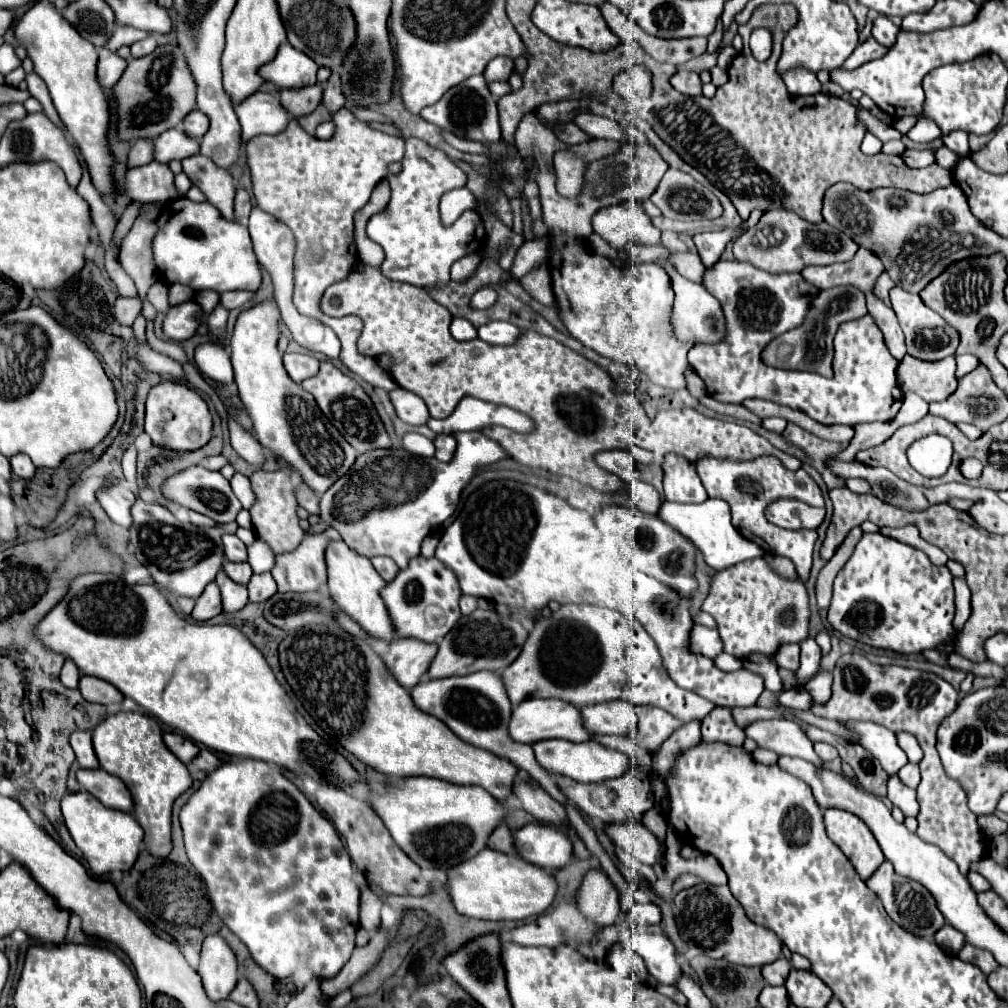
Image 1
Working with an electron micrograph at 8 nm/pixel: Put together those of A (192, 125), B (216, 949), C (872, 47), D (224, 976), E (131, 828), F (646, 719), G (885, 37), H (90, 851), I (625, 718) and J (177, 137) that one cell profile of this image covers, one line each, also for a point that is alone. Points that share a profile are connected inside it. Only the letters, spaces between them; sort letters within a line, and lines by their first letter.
A
B D
C
E H
F
G
I
J

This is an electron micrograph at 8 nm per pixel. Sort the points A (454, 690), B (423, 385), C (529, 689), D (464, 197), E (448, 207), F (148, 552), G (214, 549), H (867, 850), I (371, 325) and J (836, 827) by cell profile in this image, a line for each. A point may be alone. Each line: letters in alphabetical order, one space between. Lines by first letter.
A
B I
C
D E
F G
H J

